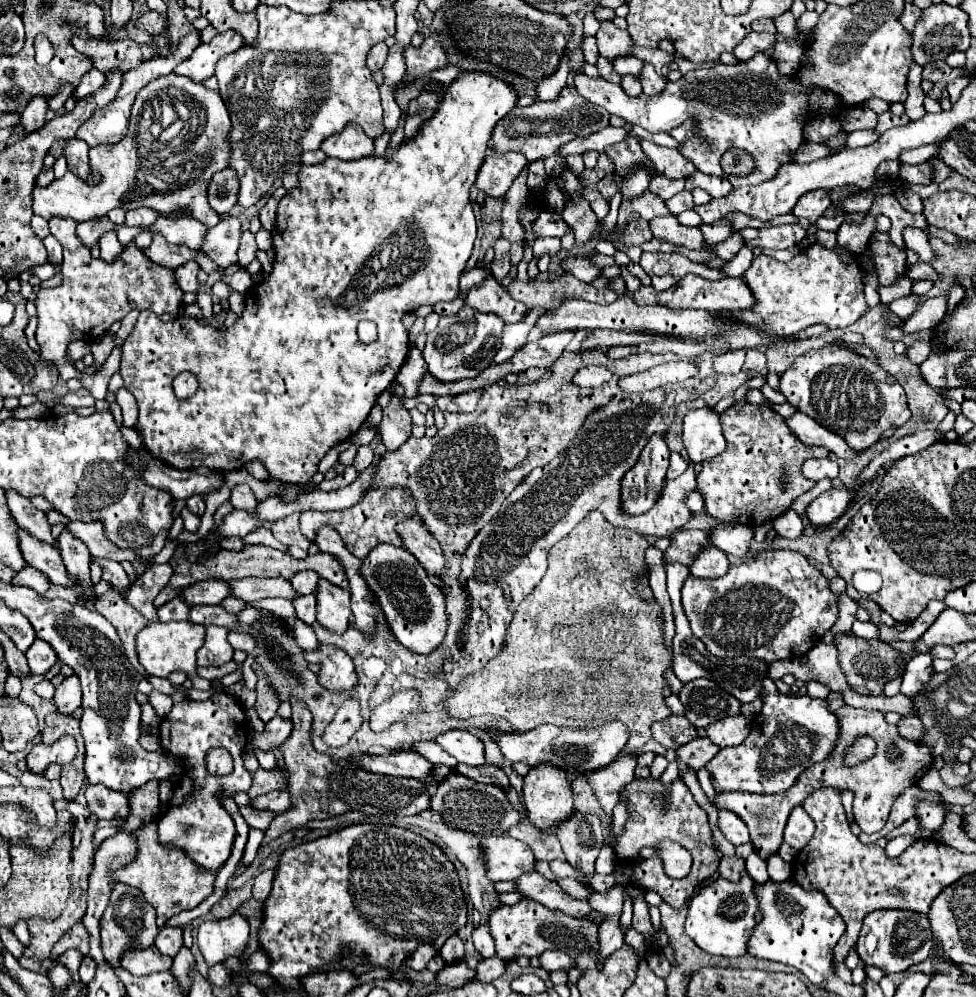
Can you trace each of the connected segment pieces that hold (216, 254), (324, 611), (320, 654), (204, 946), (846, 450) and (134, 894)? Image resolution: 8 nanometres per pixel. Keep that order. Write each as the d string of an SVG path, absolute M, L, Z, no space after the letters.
M226 216L216 226L208 228L206 242L202 244L200 252L208 254L212 258L212 262L216 262L222 268L238 264L236 250L240 244L240 234L242 234L240 218Z
M320 578L318 590L314 594L318 622L336 634L342 634L350 618L350 592Z
M318 644L316 650L304 652L310 664L320 664L318 680L328 690L352 690L356 684L356 672L352 658L336 646Z
M234 914L224 920L200 922L198 946L208 966L214 966L228 956L240 958L248 946L248 934L248 920L242 918L242 914Z
M800 410L794 412L790 418L786 418L786 424L790 426L792 434L808 446L824 446L830 452L834 452L838 458L846 458L846 460L856 456L856 452L846 442L842 442L840 436L836 436L830 430L818 426L816 420L802 414Z
M116 884L110 896L110 908L106 908L102 916L102 952L106 962L112 968L120 968L120 960L126 950L134 950L134 946L152 946L158 932L156 910L144 900L142 892L126 884Z

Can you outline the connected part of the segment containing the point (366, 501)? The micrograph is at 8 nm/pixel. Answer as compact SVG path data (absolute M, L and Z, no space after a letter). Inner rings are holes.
M372 488L368 490L362 500L358 504L354 504L352 508L346 510L336 510L336 512L316 512L316 510L308 510L300 514L300 528L302 534L306 534L308 540L314 540L314 530L318 526L330 524L334 526L346 548L356 556L356 558L366 558L366 554L370 554L372 548L376 548L378 544L394 544L394 546L402 546L400 536L396 536L394 526L398 522L402 522L404 518L410 518L416 514L416 502L408 502L404 500L404 488Z

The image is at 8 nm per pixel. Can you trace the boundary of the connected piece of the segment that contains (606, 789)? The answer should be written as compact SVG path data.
M630 756L630 758L618 758L616 762L612 762L610 766L590 772L588 774L588 784L592 786L594 794L598 794L600 806L606 812L608 818L608 826L610 826L610 834L606 834L606 846L610 846L610 838L612 838L612 810L618 804L618 796L620 790L634 780L634 770L638 766L638 756Z

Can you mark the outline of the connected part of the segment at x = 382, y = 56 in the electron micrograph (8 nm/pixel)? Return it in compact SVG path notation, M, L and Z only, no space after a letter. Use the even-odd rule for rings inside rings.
M378 42L370 48L368 56L366 56L366 66L370 72L376 72L376 66L384 66L386 62L386 56L388 56L388 46L384 42Z

